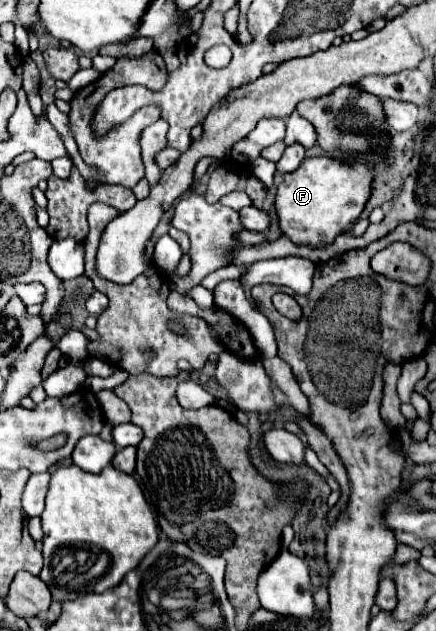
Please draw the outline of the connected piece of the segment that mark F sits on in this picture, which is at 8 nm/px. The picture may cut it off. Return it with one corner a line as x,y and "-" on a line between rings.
297,143
289,145
277,163
277,171
287,173
283,183
277,187
275,199
279,225
283,235
287,235
297,245
327,245
359,219
373,191
373,167
357,159
349,163
331,157
303,159
305,149

